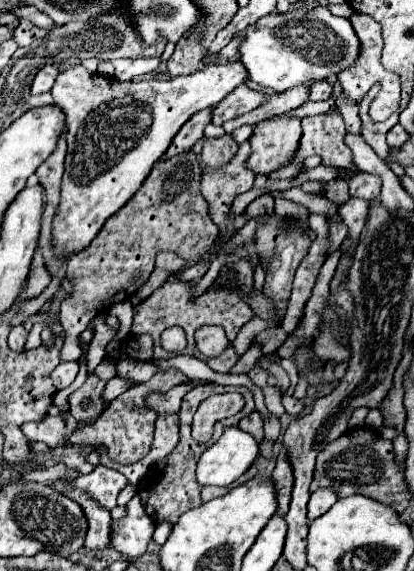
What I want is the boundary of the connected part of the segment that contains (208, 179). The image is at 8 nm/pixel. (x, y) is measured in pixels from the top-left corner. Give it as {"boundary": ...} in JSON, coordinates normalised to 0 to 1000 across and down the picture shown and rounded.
{"boundary":[[[601,247],[577,254],[572,271],[558,278],[558,285],[548,285],[548,292],[534,292],[529,299],[490,299],[486,310],[486,338],[510,363],[510,384],[519,384],[529,401],[548,401],[534,429],[597,391],[597,380],[548,380],[563,349],[611,327],[616,303],[592,292],[597,271],[606,271]]]}

